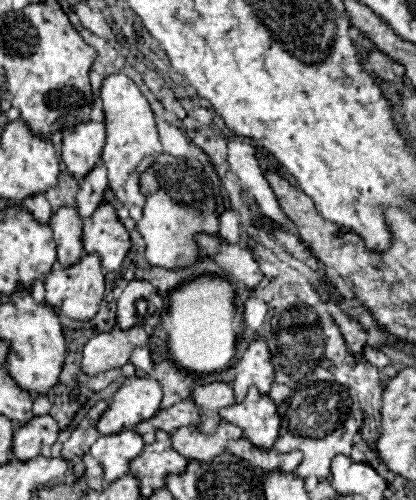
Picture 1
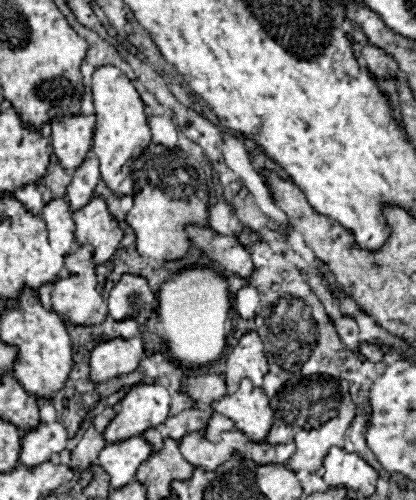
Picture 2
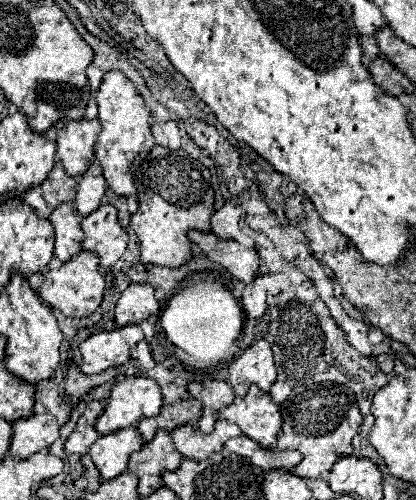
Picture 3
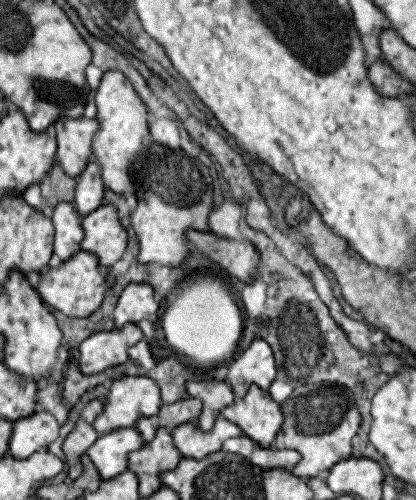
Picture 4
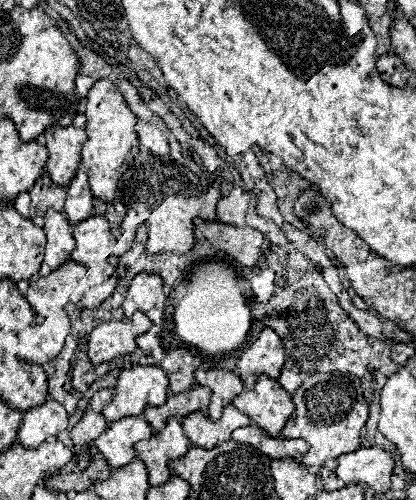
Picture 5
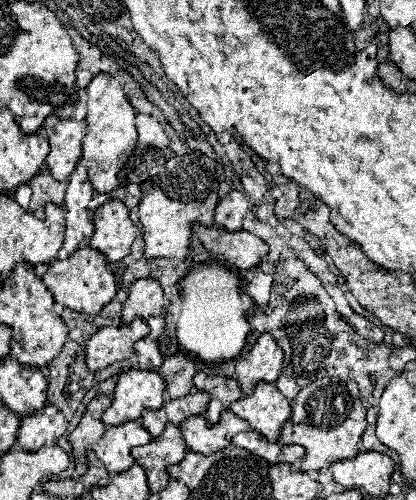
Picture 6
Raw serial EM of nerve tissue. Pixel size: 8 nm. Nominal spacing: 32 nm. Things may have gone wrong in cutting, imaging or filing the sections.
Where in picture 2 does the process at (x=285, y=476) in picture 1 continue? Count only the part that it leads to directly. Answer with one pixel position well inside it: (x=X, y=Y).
(x=278, y=490)

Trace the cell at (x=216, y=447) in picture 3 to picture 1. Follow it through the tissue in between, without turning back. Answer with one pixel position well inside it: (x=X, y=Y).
(x=188, y=441)

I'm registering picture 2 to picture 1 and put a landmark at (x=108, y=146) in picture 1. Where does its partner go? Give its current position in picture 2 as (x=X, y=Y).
(x=100, y=139)

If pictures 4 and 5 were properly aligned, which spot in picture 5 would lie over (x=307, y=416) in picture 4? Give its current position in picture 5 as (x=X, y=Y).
(x=317, y=406)

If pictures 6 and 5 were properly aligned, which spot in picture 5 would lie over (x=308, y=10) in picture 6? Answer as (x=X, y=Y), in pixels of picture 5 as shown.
(x=306, y=16)

